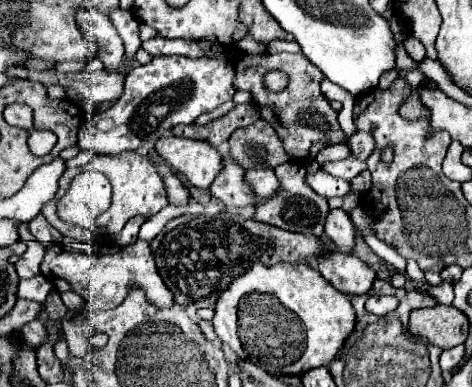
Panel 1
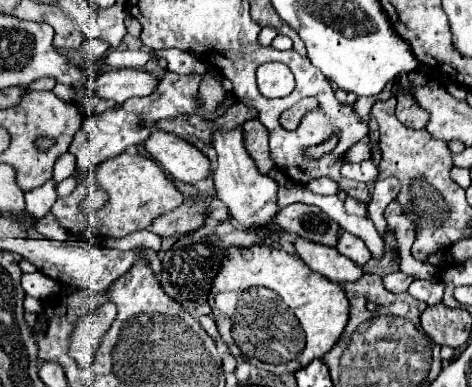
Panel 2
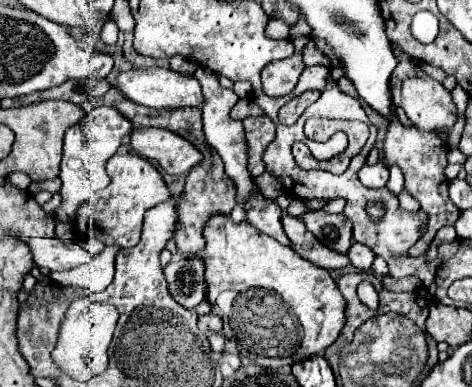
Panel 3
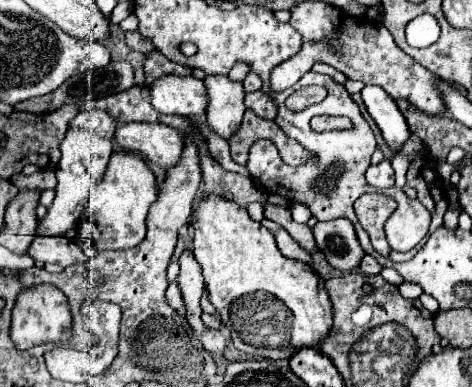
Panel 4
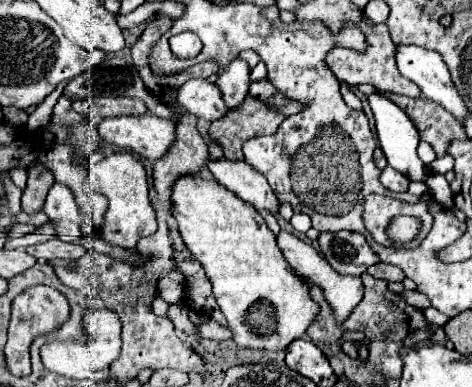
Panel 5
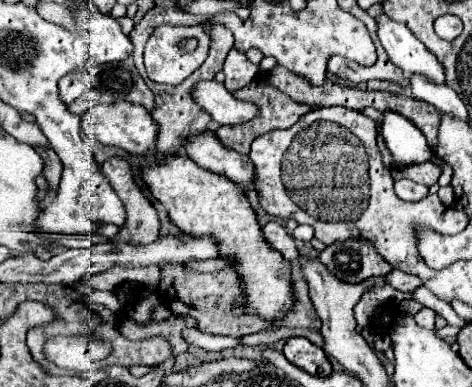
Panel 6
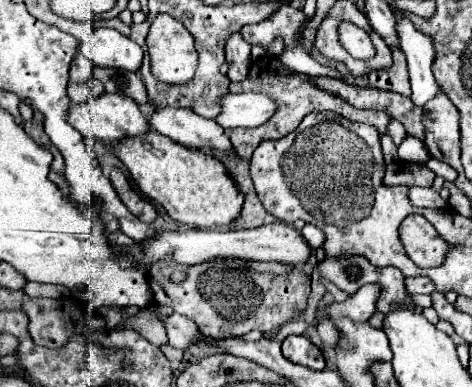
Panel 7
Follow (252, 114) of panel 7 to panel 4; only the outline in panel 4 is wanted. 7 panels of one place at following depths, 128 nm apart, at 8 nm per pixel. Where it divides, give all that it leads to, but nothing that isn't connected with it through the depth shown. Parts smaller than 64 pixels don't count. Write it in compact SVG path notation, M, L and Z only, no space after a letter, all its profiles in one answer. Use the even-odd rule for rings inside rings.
M162 76L148 86L152 106L162 114L178 114L190 118L204 118L208 108L208 94L204 82L194 76Z

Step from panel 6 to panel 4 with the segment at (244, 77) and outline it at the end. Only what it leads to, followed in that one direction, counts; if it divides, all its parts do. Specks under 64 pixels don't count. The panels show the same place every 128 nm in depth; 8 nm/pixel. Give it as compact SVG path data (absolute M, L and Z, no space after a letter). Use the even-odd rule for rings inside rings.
M206 76L204 84L210 96L206 122L218 136L228 138L232 132L236 132L236 128L240 128L240 120L246 110L244 86L228 76Z

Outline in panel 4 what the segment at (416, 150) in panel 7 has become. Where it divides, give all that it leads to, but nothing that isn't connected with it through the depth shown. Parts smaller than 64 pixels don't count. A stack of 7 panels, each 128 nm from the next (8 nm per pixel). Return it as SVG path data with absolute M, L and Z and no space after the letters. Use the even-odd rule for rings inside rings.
M366 86L362 90L362 100L368 108L368 114L380 128L388 148L394 152L394 156L400 154L402 146L406 144L412 132L406 124L406 118L398 110L396 102L380 86Z

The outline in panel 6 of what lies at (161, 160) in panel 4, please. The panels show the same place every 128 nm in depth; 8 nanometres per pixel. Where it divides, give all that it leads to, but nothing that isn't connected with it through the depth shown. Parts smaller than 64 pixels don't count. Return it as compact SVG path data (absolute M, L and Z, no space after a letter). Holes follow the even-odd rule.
M116 100L112 104L92 106L88 112L82 114L80 130L82 134L94 134L102 144L110 144L140 156L150 152L156 142L156 122L152 120L150 112L144 106L136 106L128 100Z

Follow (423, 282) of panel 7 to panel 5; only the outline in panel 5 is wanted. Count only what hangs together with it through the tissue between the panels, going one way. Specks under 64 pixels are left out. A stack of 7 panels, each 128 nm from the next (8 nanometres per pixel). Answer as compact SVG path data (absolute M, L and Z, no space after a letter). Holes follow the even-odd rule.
M384 262L374 264L372 268L368 268L368 274L374 276L374 278L380 278L380 280L388 280L388 282L402 282L406 278L400 268L384 264Z

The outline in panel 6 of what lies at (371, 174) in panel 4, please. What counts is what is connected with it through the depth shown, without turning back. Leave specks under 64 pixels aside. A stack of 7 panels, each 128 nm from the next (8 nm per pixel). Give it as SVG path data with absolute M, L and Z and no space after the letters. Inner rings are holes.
M400 180L400 182L396 182L394 190L396 190L398 198L408 200L408 202L418 202L418 200L422 200L422 198L428 196L428 186L416 184L412 180Z

